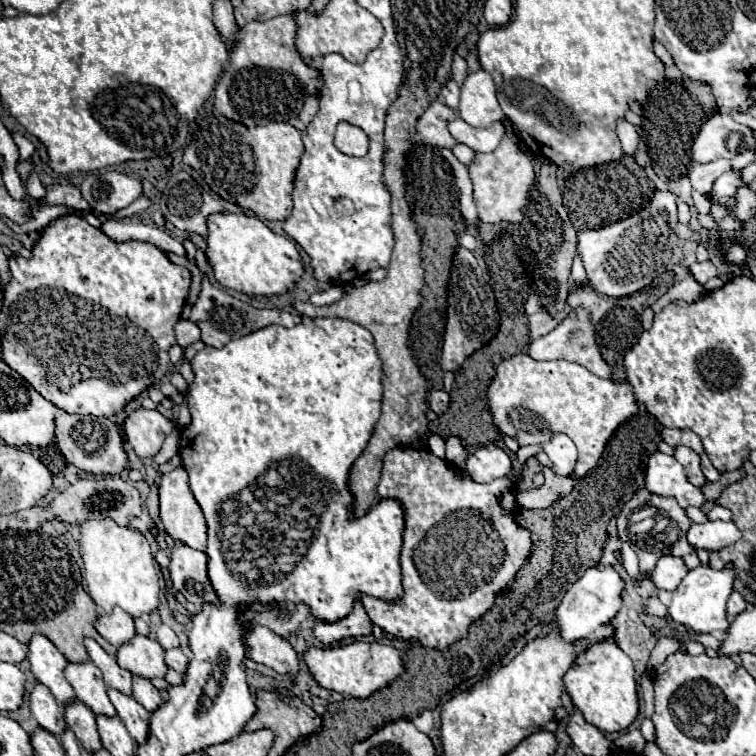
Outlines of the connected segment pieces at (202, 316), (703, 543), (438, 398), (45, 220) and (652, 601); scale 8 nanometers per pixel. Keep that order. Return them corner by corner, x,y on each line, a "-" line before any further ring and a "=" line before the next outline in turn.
203,275
203,287
201,287
201,295
197,299
197,303
191,307
191,317
193,323
197,323
201,327
201,341
205,345
211,347
223,347
233,339
245,337
257,329
263,329
267,325
283,325
283,327
295,327
297,323
301,323
301,317
291,315
287,311
279,311
279,309
255,309
249,303
243,301
235,301
235,297
231,297
229,293
217,289
211,285
211,281
=
707,521
707,523
693,523
687,531
687,539
695,549
709,549
719,551
721,547
733,545
741,539
741,531
733,521
=
431,389
431,395
429,395
429,405
431,409
437,413
437,415
443,415
449,407
449,395
445,391
437,391
437,389
=
41,207
35,213
35,217
31,219
31,223
27,223
25,227
13,227
13,223
11,223
11,229
15,229
15,231
17,229
21,229
21,231
43,231
49,225
49,221
53,221
55,217
59,217
63,213
67,213
67,209
61,209
61,207
=
652,597
652,598
649,598
647,601
645,601
644,612
649,615
654,614
654,615
664,616
667,613
667,607
663,605
657,597

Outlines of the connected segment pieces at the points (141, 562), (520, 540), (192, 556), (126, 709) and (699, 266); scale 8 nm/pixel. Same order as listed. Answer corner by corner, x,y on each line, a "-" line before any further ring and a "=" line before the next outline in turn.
89,519
81,525
81,545
89,595
97,607
101,607
105,613
111,613
113,607
121,607
131,617
143,617
157,609
161,589
159,577
155,573
155,559
145,535
127,527
119,527
111,523
111,519
=
395,447
387,451
383,457
383,475
377,495
379,499
395,497
405,507
405,533
401,551
405,603
403,597
395,603
363,597
361,603
371,615
371,621
393,637
417,639
421,645
435,649
445,649
451,643
463,639
469,631
469,625
479,621
495,603
495,599
507,591
509,583
515,579
515,573
531,555
531,531
515,521
519,511
517,493
535,489
533,475
541,471
541,463
535,457
529,457
517,475
505,475
503,479
483,485
455,471
445,459
435,457
431,451
419,451
413,447
=
175,541
169,573
173,587
181,591
187,601
195,605
215,603
215,591
211,591
211,583
207,583
207,555
203,551
=
109,689
109,699
111,699
113,707
117,709
119,719
125,723
129,735
135,739
137,745
143,745
149,735
151,713
143,705
139,705
133,697
127,697
115,689
=
703,261
703,263
693,263
691,265
691,271
693,271
693,277
703,285
705,281
709,281
711,277
717,275
717,269
711,261

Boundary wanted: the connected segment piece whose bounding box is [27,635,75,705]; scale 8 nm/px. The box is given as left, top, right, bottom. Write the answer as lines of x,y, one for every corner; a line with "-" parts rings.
35,635
27,647
29,647
27,659
31,663
31,673
35,675
35,679
43,683
61,705
71,705
75,701
75,691
63,675
69,661
43,635

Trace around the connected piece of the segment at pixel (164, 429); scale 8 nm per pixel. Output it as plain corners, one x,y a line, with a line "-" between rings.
137,409
125,419
125,435
139,459
151,459
159,453
165,437
171,433
173,423
159,411

